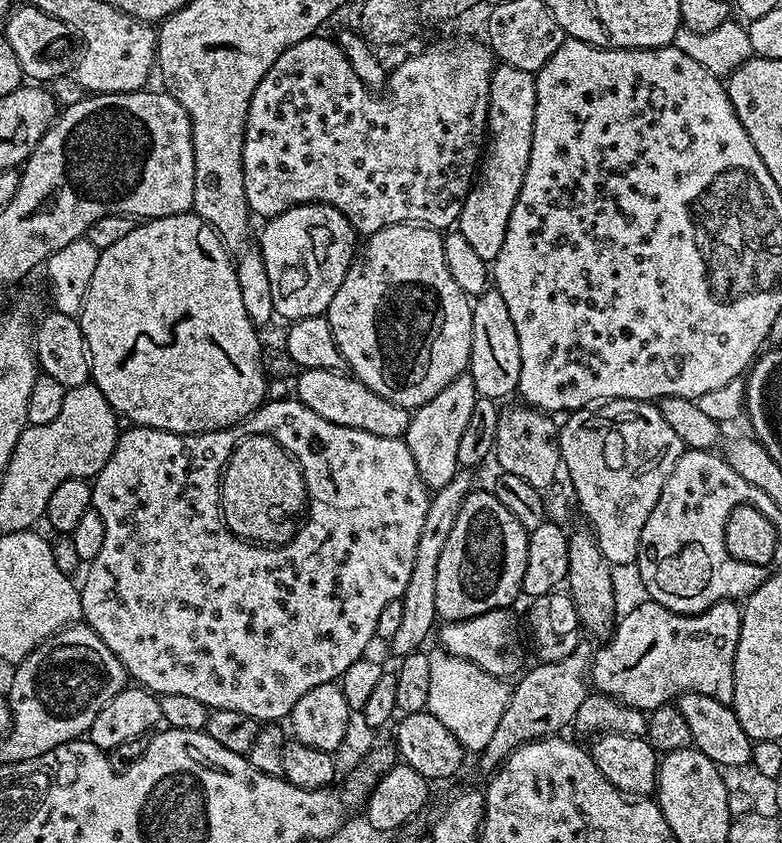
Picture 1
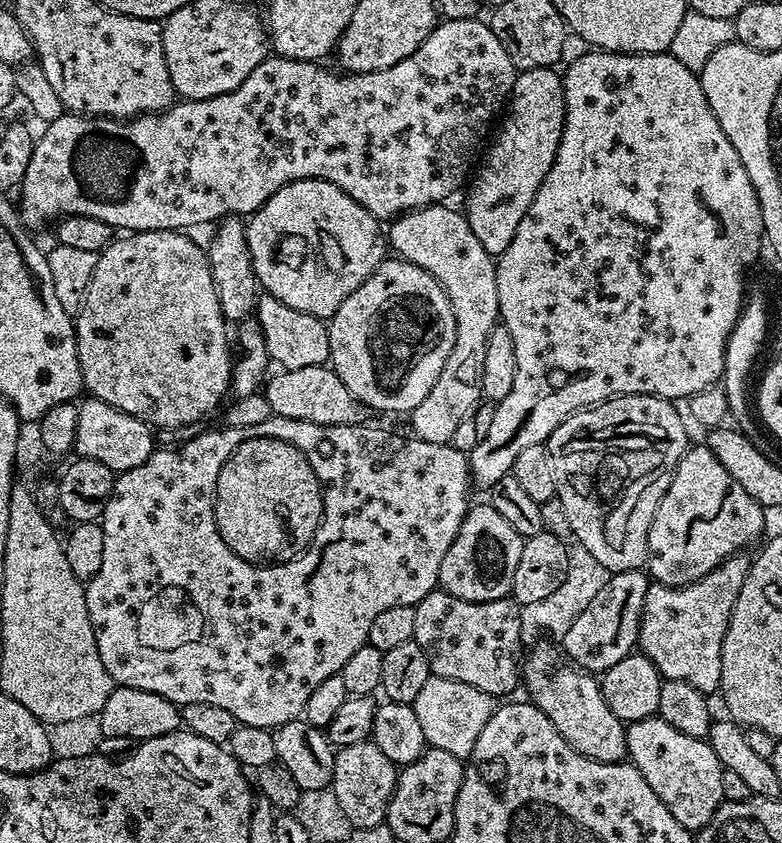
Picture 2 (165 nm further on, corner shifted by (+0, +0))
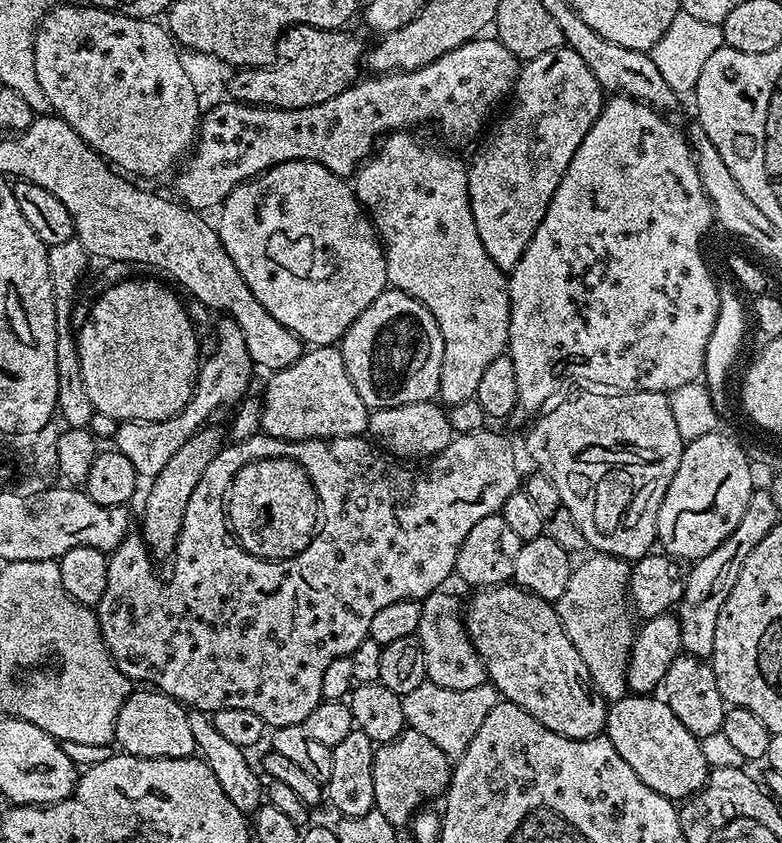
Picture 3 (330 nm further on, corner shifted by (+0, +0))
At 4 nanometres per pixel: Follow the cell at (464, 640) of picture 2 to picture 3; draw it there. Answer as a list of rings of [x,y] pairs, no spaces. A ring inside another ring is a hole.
[[[437,590],[422,601],[422,622],[418,622],[416,636],[422,646],[426,662],[427,683],[446,686],[446,690],[471,690],[488,680],[488,671],[468,637],[468,626],[462,604],[448,590]]]

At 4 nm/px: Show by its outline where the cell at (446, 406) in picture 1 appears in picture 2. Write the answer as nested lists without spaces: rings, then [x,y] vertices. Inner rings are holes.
[[[431,204],[428,208],[418,208],[415,212],[405,212],[397,216],[386,228],[386,240],[397,257],[408,260],[414,266],[422,266],[446,290],[450,298],[450,306],[454,310],[456,319],[456,337],[454,346],[450,350],[450,358],[446,358],[446,366],[442,366],[442,374],[438,374],[438,382],[418,402],[418,406],[411,412],[411,431],[415,439],[446,444],[454,438],[454,429],[466,418],[466,414],[474,411],[481,403],[484,391],[482,390],[482,369],[486,362],[486,342],[490,334],[498,327],[500,307],[498,306],[498,286],[496,285],[496,260],[486,250],[482,250],[482,242],[474,238],[474,230],[470,230],[467,215],[463,211],[455,212],[444,204]]]

